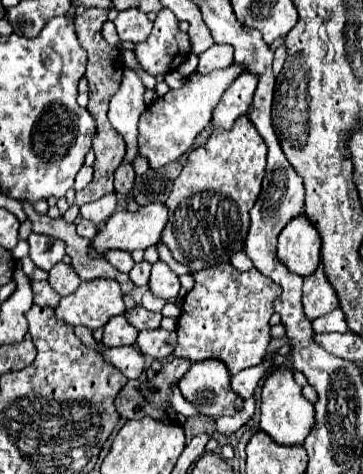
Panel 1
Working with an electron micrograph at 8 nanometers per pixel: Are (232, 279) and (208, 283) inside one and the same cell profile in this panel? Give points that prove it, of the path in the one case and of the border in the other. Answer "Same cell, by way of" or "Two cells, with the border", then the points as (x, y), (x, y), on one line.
Same cell, by way of (220, 283)

